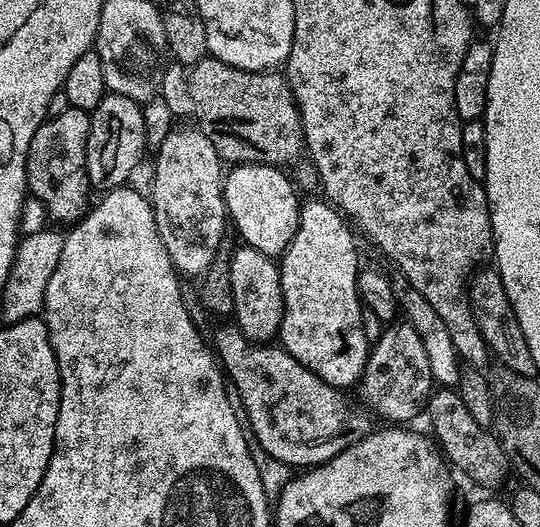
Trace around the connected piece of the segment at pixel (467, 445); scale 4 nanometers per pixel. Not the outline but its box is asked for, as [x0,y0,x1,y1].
[427,388,510,489]

